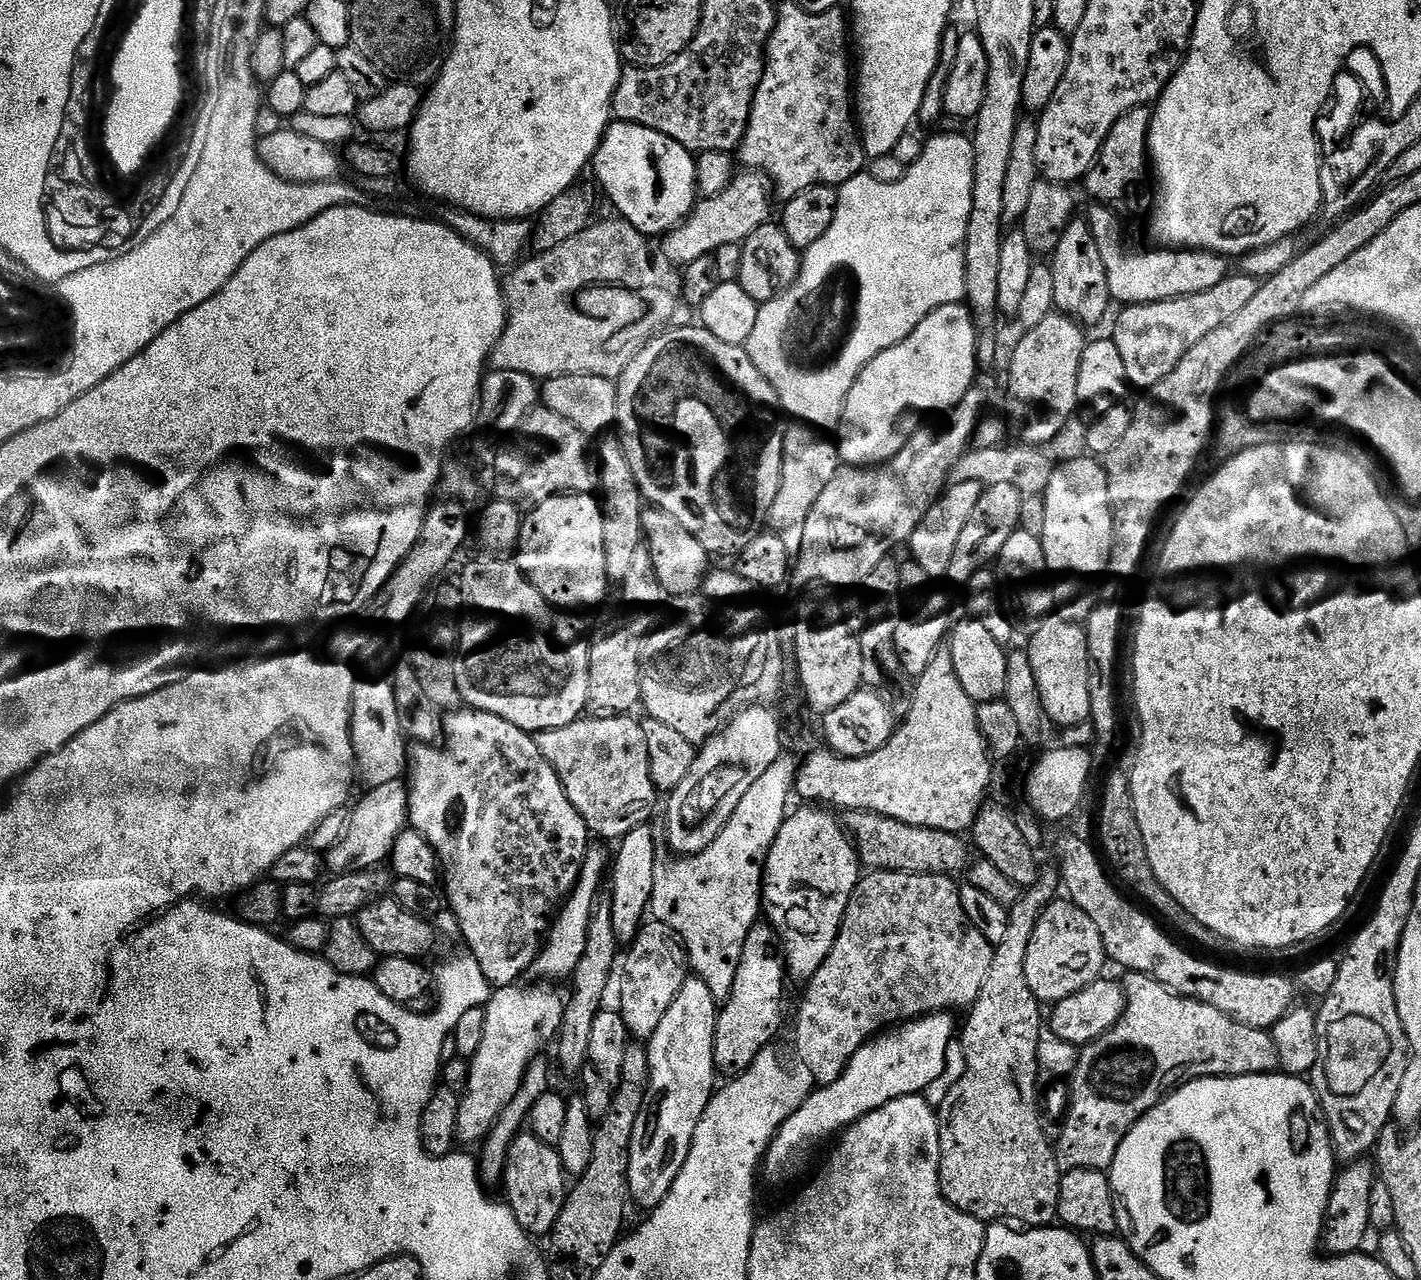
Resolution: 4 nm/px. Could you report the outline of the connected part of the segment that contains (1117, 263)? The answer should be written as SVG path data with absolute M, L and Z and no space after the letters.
M1092 206L1086 213L1106 265L1106 282L1117 305L1153 304L1182 298L1186 294L1200 294L1218 286L1230 275L1229 257L1218 252L1202 252L1195 248L1165 248L1151 246L1145 252L1124 252L1124 236L1120 233L1120 220L1108 206Z

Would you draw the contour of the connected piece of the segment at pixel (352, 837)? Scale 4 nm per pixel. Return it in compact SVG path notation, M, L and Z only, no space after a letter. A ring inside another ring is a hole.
M401 779L368 788L365 793L357 802L356 809L351 809L347 834L326 854L329 873L362 872L383 865L391 855L395 840L407 827L408 792L407 785Z

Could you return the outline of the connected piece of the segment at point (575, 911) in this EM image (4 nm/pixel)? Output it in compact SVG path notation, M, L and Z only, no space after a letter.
M596 846L589 847L584 865L580 871L580 881L576 883L571 896L564 901L558 915L553 919L547 933L546 939L541 947L536 960L530 969L530 976L536 982L556 982L552 980L567 981L572 973L576 971L578 962L586 954L586 938L590 930L590 918L596 905L598 897L601 895L600 879L605 879L610 868L610 856Z

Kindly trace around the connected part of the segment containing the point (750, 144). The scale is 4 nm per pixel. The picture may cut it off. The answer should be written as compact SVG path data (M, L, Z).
M795 2L779 5L776 25L772 30L772 37L768 40L766 49L764 73L760 78L758 90L754 94L746 134L742 138L738 149L738 160L740 156L745 169L762 172L768 177L777 201L786 202L790 198L794 198L794 194L802 194L802 190L806 190L810 186L818 186L819 184L842 185L850 178L859 176L865 171L866 157L864 147L860 141L858 121L854 115L854 76L850 71L850 20L845 13L844 16L842 13L843 11L840 8L835 8L834 10L826 10L822 14L810 14L799 8Z

